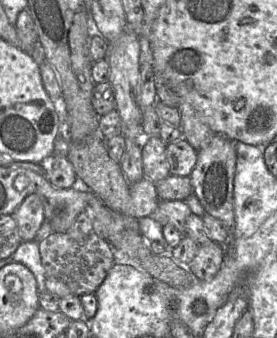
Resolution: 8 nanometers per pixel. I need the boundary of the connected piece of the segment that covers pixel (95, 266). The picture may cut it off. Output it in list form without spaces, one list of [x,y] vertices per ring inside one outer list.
[[[51,233],[39,243],[42,265],[46,277],[65,283],[73,295],[95,293],[116,263],[115,249],[98,233],[86,237],[71,237],[68,233]]]

